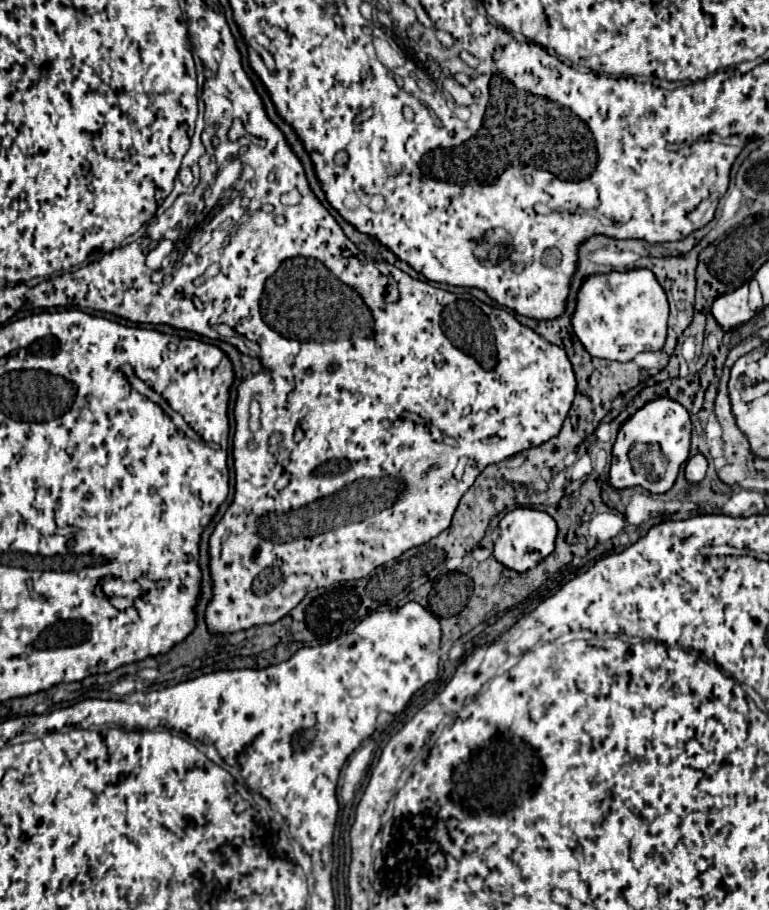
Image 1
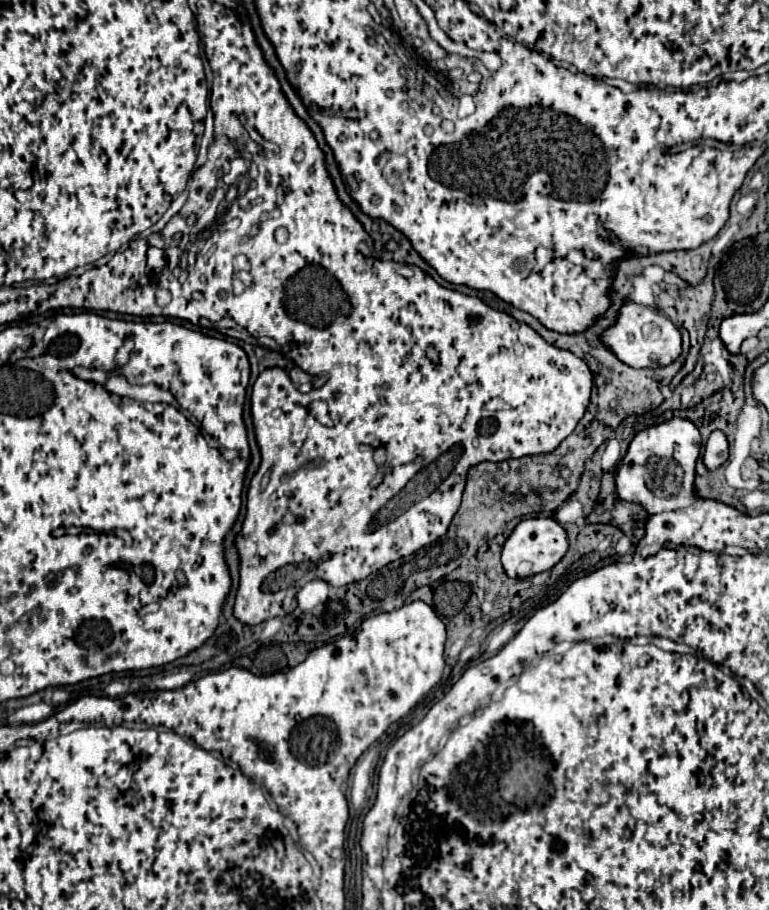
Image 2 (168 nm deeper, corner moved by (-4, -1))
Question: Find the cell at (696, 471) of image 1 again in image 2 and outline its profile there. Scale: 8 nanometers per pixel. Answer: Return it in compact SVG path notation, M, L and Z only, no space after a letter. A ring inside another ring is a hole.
M714 431L714 433L710 435L710 439L708 439L708 443L706 443L702 461L704 461L706 469L714 471L714 469L718 469L726 459L728 459L728 441L726 441L724 433Z

